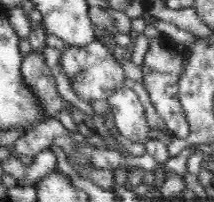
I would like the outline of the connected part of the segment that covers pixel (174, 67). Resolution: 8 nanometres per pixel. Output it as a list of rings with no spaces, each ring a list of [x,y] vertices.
[[[164,33],[152,38],[149,43],[150,47],[142,63],[143,86],[149,93],[157,114],[164,120],[165,128],[169,130],[170,136],[185,138],[189,134],[189,123],[179,101],[177,82],[179,82],[179,76],[183,74],[183,70],[187,68],[187,59],[184,56],[186,46]]]

